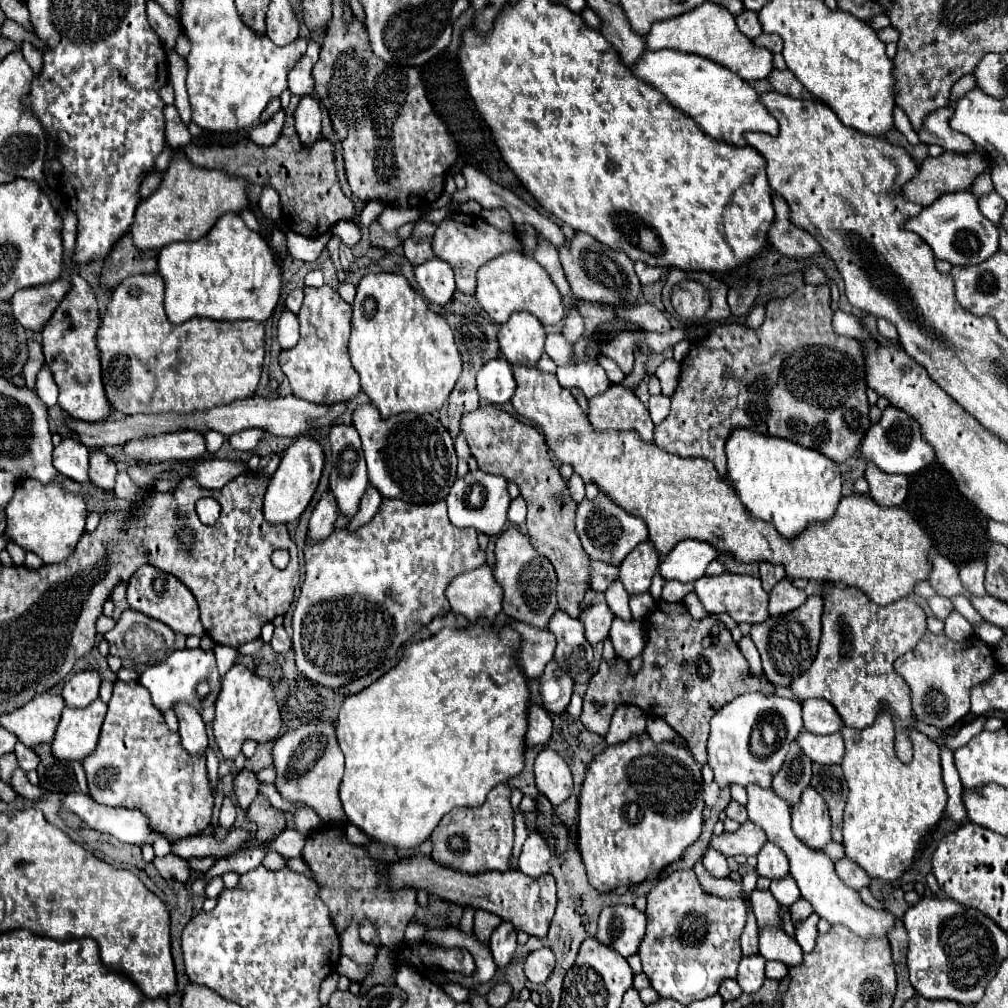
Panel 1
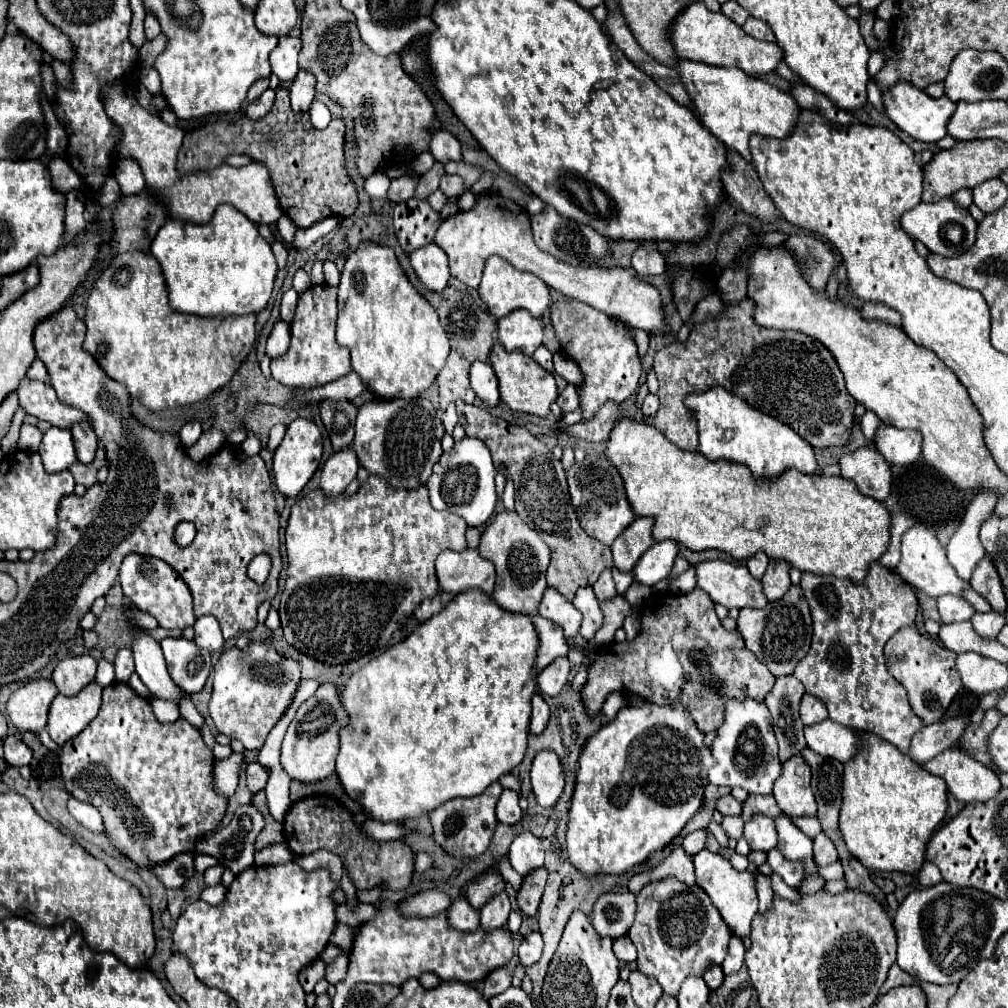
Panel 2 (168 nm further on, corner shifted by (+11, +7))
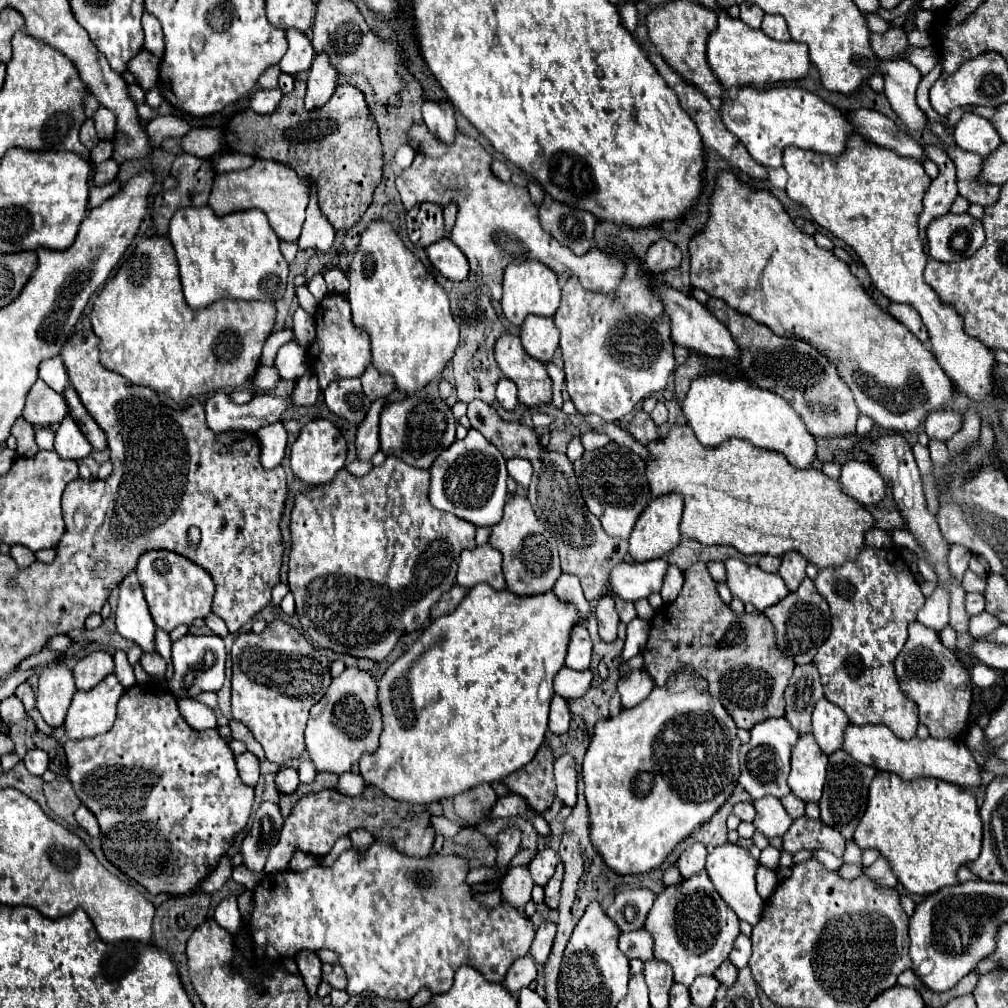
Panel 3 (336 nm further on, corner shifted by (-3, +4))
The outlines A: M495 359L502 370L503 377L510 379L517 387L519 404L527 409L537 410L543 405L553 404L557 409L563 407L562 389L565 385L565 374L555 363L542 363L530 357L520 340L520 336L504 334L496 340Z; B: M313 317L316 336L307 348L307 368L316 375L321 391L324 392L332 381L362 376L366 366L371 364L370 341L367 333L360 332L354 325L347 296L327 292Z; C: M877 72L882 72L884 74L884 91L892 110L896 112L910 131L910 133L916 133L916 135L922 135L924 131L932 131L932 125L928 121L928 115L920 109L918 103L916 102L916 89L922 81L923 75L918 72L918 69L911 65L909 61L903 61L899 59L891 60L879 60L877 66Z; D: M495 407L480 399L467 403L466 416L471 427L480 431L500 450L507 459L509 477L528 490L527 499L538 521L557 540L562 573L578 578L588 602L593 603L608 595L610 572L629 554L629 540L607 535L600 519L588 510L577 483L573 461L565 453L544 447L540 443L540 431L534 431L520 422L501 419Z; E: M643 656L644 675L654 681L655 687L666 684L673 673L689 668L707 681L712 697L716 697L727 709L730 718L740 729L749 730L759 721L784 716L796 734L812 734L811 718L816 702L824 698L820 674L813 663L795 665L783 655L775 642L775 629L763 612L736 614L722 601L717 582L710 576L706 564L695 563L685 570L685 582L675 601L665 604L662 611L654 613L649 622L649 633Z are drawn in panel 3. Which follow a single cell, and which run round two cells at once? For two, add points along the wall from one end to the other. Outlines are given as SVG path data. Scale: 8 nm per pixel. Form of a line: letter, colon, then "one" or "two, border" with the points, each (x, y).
A: two, border (545, 364), (551, 379), (553, 403)
B: one
C: one
D: two, border (507, 460), (514, 457), (522, 457), (530, 463), (532, 474), (527, 488)
E: two, border (795, 665), (783, 692), (783, 715)

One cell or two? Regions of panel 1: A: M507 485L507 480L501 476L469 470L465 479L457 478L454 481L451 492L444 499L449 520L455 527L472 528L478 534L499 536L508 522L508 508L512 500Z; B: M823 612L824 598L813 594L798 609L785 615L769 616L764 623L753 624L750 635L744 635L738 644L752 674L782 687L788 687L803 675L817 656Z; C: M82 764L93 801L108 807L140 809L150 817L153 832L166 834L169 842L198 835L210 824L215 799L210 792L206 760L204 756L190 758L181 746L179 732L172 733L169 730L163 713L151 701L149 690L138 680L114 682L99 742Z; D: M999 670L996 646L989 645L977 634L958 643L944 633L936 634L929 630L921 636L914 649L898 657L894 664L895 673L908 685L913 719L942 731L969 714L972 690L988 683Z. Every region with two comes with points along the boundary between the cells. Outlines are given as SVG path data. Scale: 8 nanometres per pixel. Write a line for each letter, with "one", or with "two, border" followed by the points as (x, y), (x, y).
A: one
B: two, border (750, 635), (750, 639), (760, 658), (764, 676)
C: one
D: one

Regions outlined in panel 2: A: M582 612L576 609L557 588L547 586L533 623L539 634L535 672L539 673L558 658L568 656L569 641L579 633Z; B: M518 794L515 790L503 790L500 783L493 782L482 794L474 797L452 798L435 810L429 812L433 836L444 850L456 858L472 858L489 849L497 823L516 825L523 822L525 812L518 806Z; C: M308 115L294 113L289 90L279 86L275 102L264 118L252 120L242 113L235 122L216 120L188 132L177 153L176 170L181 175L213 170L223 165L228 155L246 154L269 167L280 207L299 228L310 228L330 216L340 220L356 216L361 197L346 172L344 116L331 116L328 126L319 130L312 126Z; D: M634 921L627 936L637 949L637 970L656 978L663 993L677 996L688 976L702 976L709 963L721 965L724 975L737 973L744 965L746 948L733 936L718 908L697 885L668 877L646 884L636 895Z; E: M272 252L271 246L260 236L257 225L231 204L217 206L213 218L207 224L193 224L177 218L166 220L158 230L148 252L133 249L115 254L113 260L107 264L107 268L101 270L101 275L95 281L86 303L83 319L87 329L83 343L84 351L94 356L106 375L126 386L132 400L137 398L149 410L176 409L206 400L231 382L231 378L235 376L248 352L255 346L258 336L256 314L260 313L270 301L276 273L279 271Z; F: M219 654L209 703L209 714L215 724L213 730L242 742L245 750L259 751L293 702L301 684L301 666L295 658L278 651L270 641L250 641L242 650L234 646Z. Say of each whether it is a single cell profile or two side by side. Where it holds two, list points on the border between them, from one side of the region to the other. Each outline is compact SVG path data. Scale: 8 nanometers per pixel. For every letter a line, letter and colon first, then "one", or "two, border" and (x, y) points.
A: two, border (538, 615), (557, 623), (562, 628), (563, 634), (568, 641)
B: two, border (503, 790), (494, 807), (494, 817), (498, 822)
C: one
D: two, border (732, 936), (729, 938), (728, 947), (721, 964)
E: two, border (149, 251), (159, 263), (164, 276), (168, 302), (179, 312), (207, 316), (256, 313)
F: one

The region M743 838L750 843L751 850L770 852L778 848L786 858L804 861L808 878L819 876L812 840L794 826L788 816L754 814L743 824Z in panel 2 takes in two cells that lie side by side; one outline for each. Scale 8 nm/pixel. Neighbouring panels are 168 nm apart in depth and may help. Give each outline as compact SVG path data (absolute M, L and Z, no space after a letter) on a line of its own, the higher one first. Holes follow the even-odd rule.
M754 814L743 824L743 838L750 843L751 850L770 850L777 848L778 832L774 816Z
M786 815L774 816L773 822L778 832L778 850L790 860L804 861L808 878L819 876L819 867L813 857L812 840L794 826Z

